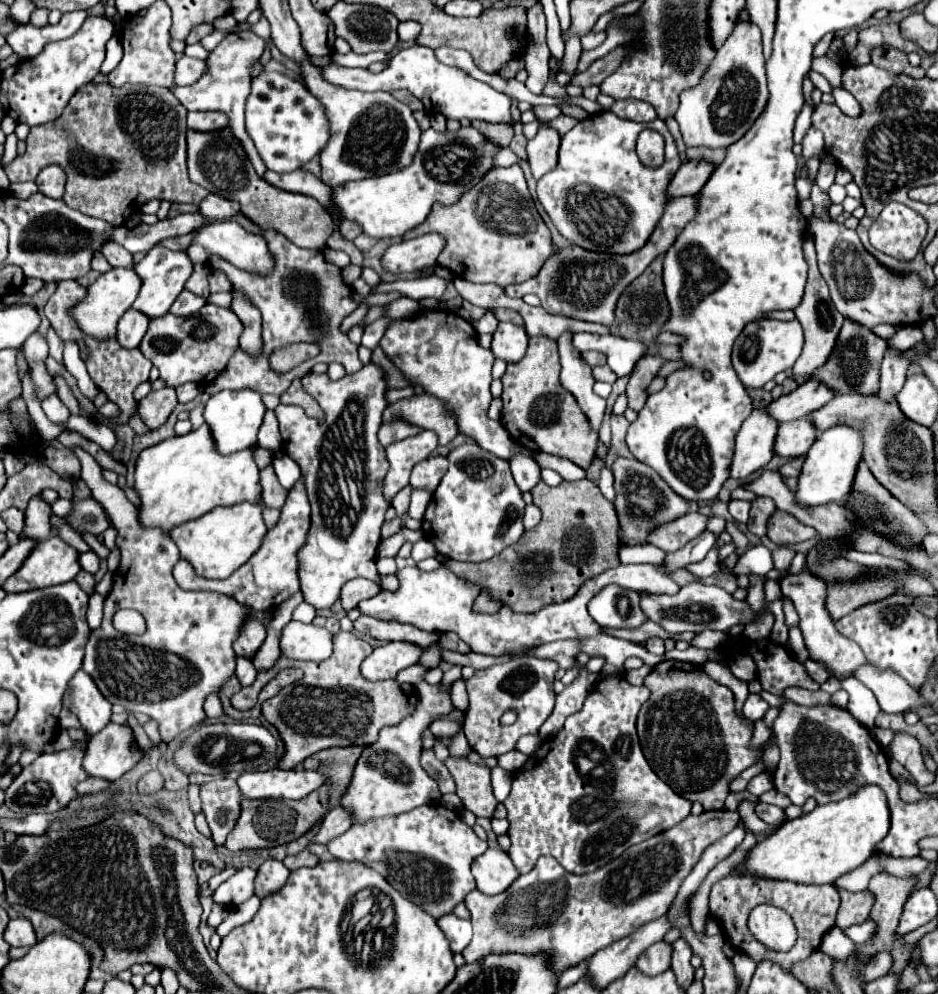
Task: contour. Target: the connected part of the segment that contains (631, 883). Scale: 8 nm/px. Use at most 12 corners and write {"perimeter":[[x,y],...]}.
{"perimeter":[[738,811],[688,815],[604,869],[540,857],[466,895],[466,963],[556,973],[662,917]]}

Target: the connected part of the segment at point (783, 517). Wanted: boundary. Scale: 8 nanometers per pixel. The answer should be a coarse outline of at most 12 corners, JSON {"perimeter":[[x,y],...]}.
{"perimeter":[[776,511],[766,535],[778,545],[812,539],[816,529]]}

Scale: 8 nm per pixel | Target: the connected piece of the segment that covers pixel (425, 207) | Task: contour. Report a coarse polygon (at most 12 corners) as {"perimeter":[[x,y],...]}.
{"perimeter":[[474,127],[422,133],[410,167],[332,191],[342,219],[402,237],[454,205],[500,147]]}

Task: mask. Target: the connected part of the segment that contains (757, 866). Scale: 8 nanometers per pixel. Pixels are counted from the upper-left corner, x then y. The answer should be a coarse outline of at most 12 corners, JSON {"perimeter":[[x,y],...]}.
{"perimeter":[[878,785],[818,805],[736,869],[834,883],[888,831]]}

